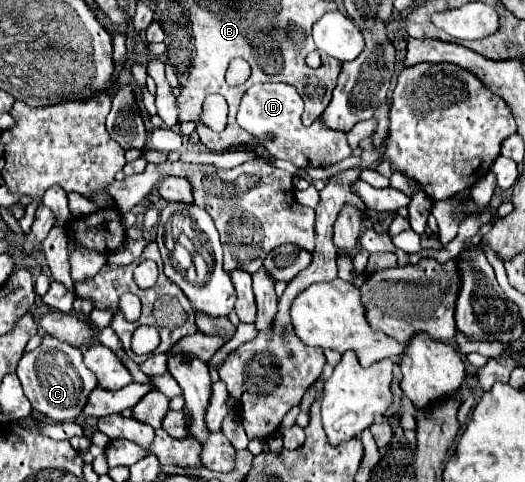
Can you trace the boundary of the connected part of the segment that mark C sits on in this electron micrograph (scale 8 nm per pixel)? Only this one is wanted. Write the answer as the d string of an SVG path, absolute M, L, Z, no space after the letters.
M49 335L43 337L41 347L21 357L17 377L33 411L57 423L75 421L81 415L89 393L97 387L97 377L91 375L91 371L85 367L81 351L67 347L67 343L59 343L59 339L51 339Z

